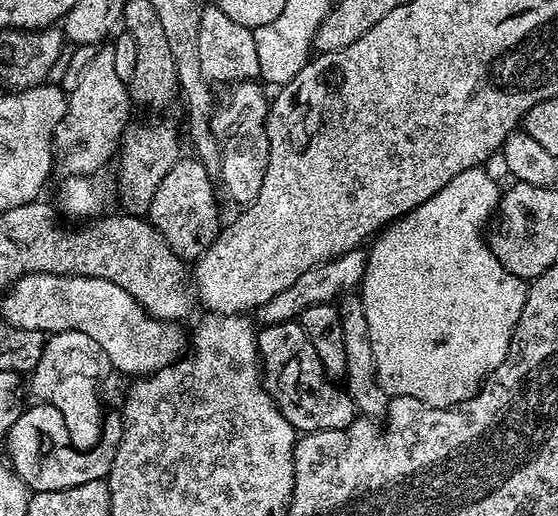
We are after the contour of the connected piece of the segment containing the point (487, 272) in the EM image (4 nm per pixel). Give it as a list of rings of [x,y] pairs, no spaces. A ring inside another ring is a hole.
[[[478,167],[455,175],[455,179],[451,179],[451,183],[447,183],[447,187],[443,187],[435,195],[431,195],[431,199],[427,199],[419,207],[412,209],[410,213],[405,213],[390,225],[386,225],[380,233],[372,238],[371,244],[368,246],[367,271],[359,286],[359,296],[363,303],[363,311],[367,311],[367,331],[371,331],[371,351],[375,355],[377,378],[390,398],[411,395],[411,399],[419,399],[423,403],[434,405],[440,409],[446,409],[449,405],[458,405],[477,394],[477,390],[484,385],[486,377],[495,367],[499,367],[499,363],[503,363],[503,359],[507,355],[511,335],[519,323],[519,315],[523,311],[523,303],[527,299],[529,291],[522,278],[511,275],[501,266],[499,259],[495,259],[483,233],[481,237],[481,228],[484,227],[485,220],[492,213],[494,216],[502,194],[502,190],[497,189],[496,183],[484,173],[485,171],[484,168]]]

